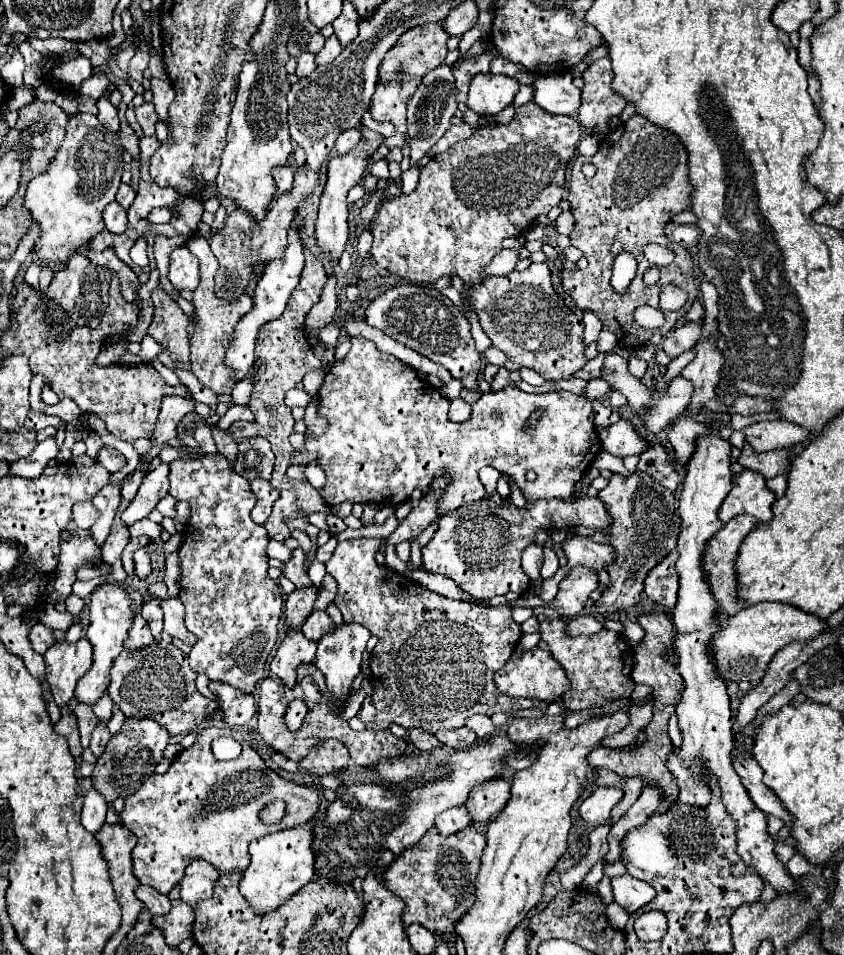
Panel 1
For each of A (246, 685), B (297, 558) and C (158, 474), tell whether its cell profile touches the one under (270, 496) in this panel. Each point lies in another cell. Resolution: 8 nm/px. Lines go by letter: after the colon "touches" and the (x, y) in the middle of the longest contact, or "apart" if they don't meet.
A: touches (254, 506)
B: apart
C: apart

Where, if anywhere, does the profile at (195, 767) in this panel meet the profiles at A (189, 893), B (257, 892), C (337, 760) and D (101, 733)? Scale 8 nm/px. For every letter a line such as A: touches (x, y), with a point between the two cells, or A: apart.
A: touches (197, 859)
B: touches (272, 832)
C: touches (330, 772)
D: apart

